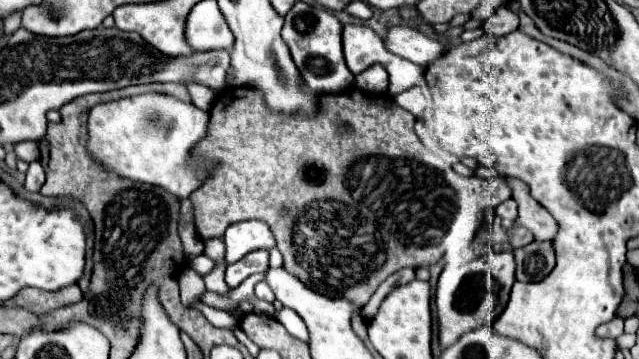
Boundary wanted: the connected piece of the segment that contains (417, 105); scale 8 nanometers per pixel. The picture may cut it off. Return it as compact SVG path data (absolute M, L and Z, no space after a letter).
M412 87L412 89L396 95L394 101L400 103L406 111L410 111L410 113L416 115L416 117L422 117L422 113L424 113L424 103L426 103L426 99L424 99L424 95L422 95L422 91L420 91L418 87Z

